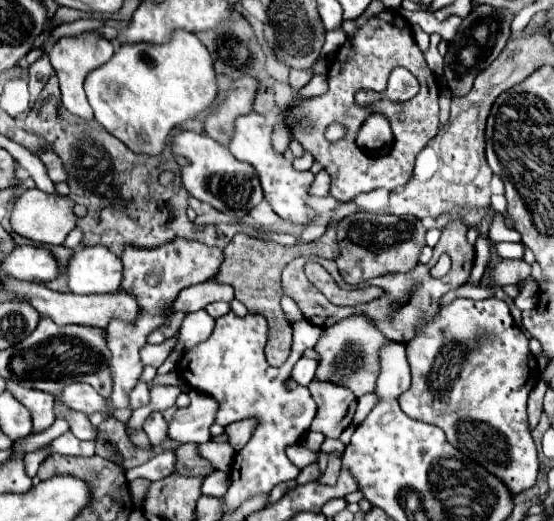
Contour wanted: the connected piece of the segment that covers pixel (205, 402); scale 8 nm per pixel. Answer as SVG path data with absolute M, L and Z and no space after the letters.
M191 390L189 398L191 404L175 412L173 422L169 424L169 438L177 440L179 444L203 444L207 442L207 430L215 422L219 404L209 394L197 390Z

